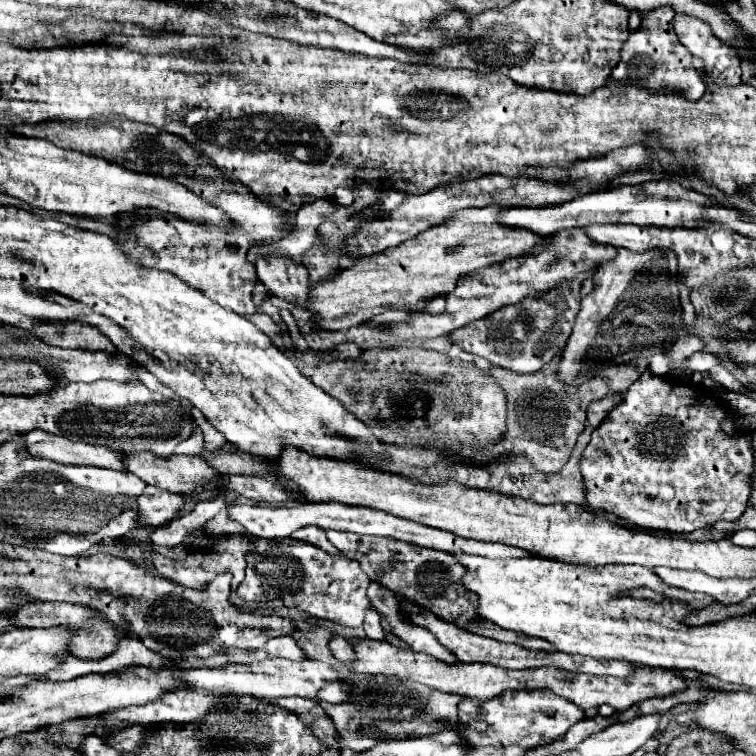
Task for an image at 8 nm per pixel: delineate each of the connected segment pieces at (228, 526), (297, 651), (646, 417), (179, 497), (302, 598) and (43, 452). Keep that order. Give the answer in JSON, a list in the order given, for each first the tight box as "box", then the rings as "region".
[{"box":[204,510,252,537],"region":[[[226,510],[218,512],[218,514],[216,514],[216,516],[210,520],[210,524],[206,524],[206,526],[204,526],[204,532],[206,532],[206,534],[212,534],[212,536],[244,534],[252,537],[252,534],[244,530],[240,524],[236,524],[236,522],[232,522],[232,520],[226,520],[226,518],[228,518]]]},{"box":[266,636,308,662],"region":[[[280,636],[280,638],[272,638],[270,642],[266,642],[266,658],[268,660],[286,658],[290,662],[308,660],[306,654],[302,652],[300,642],[296,642],[296,638],[292,638],[292,636]]]},{"box":[580,370,754,532],"region":[[[646,370],[622,394],[622,402],[592,432],[592,440],[582,452],[580,470],[586,486],[584,500],[592,512],[608,512],[626,524],[648,530],[694,532],[718,520],[734,522],[748,508],[754,474],[752,428],[740,414],[720,406],[714,408],[714,396],[710,392],[702,390],[692,396],[680,396],[678,382]]]},{"box":[138,486,186,526],"region":[[[146,486],[138,498],[138,512],[142,522],[150,526],[162,526],[176,518],[176,512],[186,504],[184,494],[172,494],[156,486]]]},{"box":[236,540,376,628],"region":[[[256,540],[254,542],[256,554],[250,554],[246,558],[246,578],[236,590],[238,596],[242,600],[248,600],[248,602],[268,602],[268,600],[280,598],[286,608],[300,608],[308,616],[312,616],[316,620],[326,620],[326,622],[334,622],[338,626],[348,626],[348,628],[362,628],[366,612],[376,610],[376,608],[368,600],[366,590],[370,586],[370,578],[360,570],[360,564],[356,564],[356,560],[352,560],[348,556],[340,556],[338,552],[336,554],[328,554],[322,548],[318,548],[314,544],[308,544],[308,542],[294,540],[294,544],[296,546],[294,546],[292,554],[272,556],[272,554],[260,552],[262,550],[260,548],[260,540]]]},{"box":[24,430,124,470],"region":[[[32,430],[24,434],[24,438],[28,454],[36,458],[46,458],[72,466],[100,466],[100,468],[124,470],[120,454],[108,450],[106,446],[90,446],[84,442],[70,440],[66,436],[48,434],[44,430]]]}]

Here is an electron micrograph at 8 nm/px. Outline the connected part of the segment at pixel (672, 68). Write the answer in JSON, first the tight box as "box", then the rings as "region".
{"box":[610,8,706,102],"region":[[[658,8],[652,14],[644,16],[640,30],[632,32],[630,38],[624,42],[622,48],[622,60],[612,70],[610,80],[612,86],[618,86],[624,82],[626,86],[640,86],[644,90],[652,90],[652,94],[660,92],[666,86],[676,86],[678,90],[686,90],[688,102],[696,102],[704,96],[706,86],[702,82],[702,76],[698,70],[694,70],[692,54],[684,44],[676,38],[676,32],[672,30],[674,22],[674,10],[672,8]]]}

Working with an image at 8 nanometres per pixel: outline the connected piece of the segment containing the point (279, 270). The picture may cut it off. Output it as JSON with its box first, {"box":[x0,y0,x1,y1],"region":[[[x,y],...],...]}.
{"box":[256,256,308,308],"region":[[[272,256],[272,258],[258,258],[256,260],[258,280],[264,284],[270,296],[276,296],[290,306],[308,308],[308,270],[300,264],[294,264],[286,256]]]}

